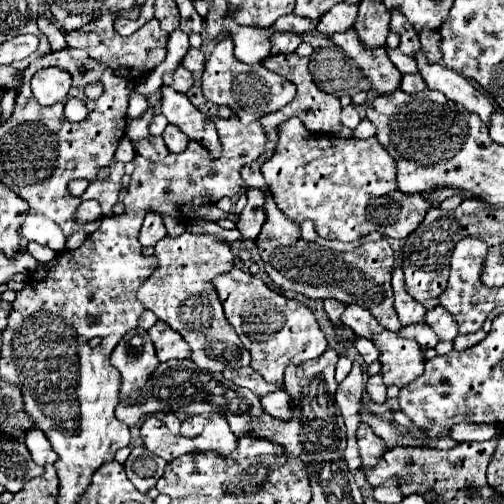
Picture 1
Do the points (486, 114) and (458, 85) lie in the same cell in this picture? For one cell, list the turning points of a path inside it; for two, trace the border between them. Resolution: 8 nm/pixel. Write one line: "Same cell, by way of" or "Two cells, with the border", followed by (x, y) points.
Same cell, by way of (470, 101)

